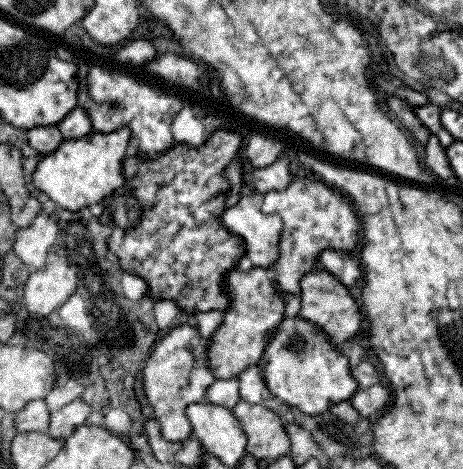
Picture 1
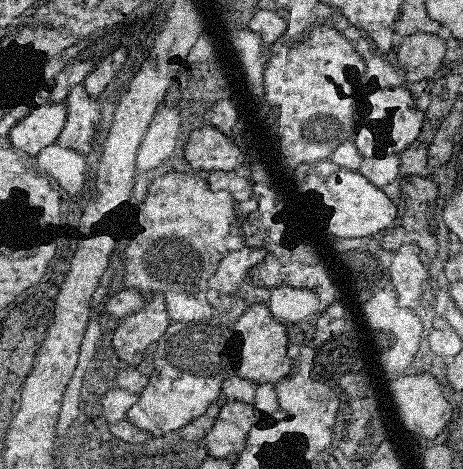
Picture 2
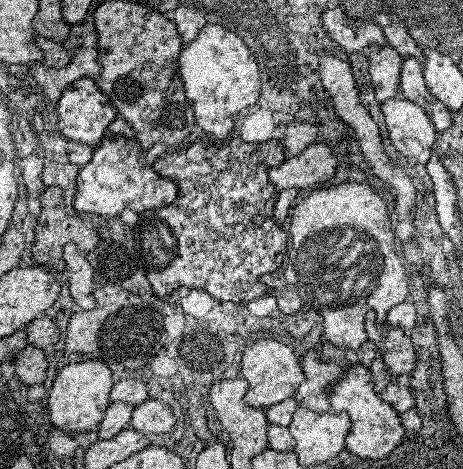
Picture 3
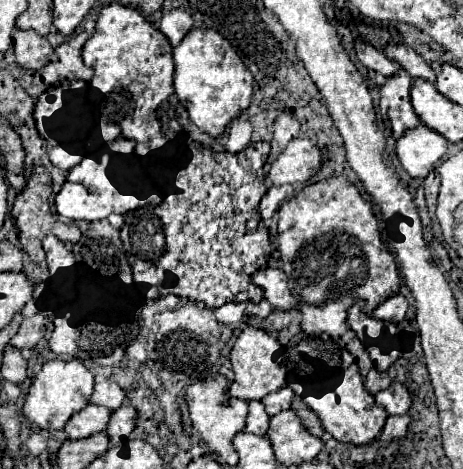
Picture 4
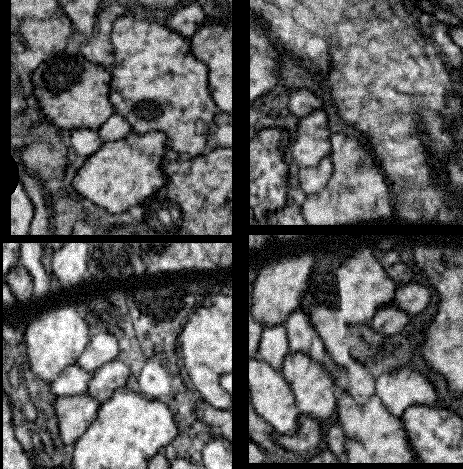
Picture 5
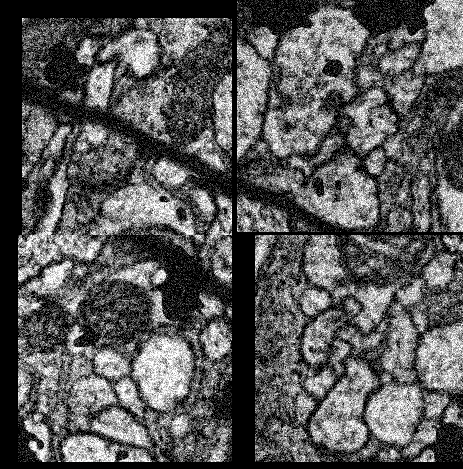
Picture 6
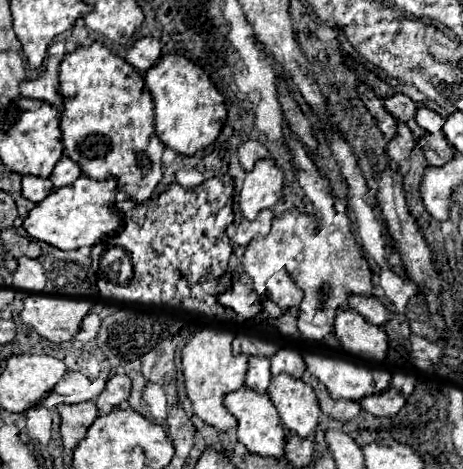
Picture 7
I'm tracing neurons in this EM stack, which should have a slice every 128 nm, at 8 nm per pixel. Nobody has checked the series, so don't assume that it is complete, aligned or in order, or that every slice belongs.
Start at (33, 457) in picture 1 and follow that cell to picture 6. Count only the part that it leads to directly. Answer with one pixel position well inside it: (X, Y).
(112, 422)

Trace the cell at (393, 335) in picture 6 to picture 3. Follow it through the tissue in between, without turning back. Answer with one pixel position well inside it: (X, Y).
(320, 376)

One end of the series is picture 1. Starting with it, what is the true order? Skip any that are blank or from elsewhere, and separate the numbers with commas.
1, 5, 7, 2, 4, 3, 6

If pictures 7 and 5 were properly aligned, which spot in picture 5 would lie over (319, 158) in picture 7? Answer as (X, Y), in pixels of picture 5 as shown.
(375, 78)

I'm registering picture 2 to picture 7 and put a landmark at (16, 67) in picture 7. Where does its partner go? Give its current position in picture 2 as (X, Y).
(410, 51)

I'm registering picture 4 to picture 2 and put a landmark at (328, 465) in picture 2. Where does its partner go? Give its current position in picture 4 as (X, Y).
(187, 458)

